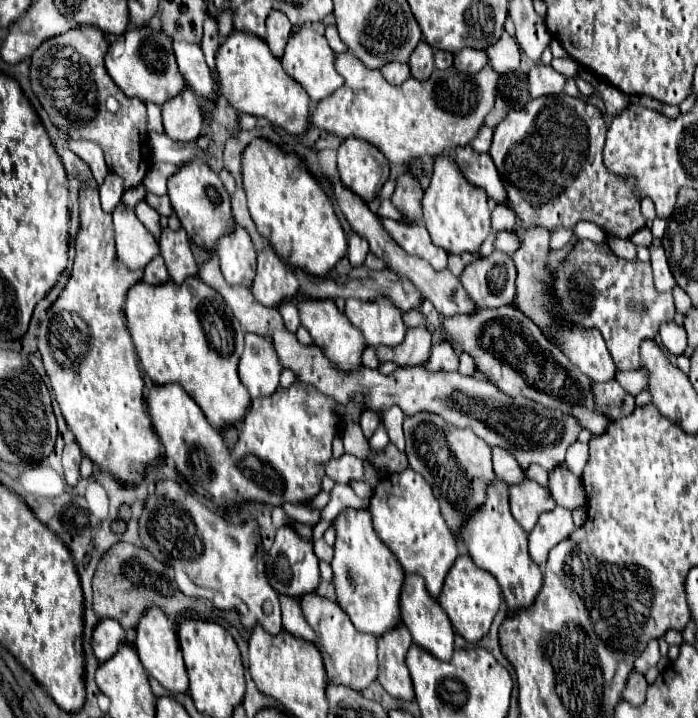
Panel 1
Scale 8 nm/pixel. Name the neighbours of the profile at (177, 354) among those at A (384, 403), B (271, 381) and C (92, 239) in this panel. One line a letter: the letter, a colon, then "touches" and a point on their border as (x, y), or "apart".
A: touches (224, 301)
B: touches (237, 370)
C: touches (128, 330)

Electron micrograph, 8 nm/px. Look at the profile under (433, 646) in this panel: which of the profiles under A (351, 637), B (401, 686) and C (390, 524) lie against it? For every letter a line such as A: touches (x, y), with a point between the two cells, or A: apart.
A: apart
B: touches (408, 631)
C: touches (424, 583)

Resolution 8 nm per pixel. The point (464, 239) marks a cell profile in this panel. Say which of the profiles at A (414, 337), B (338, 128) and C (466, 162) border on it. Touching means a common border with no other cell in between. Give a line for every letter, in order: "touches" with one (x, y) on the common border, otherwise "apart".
A: apart
B: touches (439, 155)
C: touches (467, 177)

